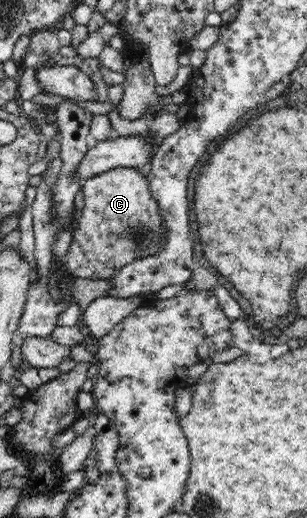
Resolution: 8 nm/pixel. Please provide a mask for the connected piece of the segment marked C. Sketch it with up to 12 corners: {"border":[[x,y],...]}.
{"border":[[147,176],[86,179],[65,274],[112,279],[164,250]]}

